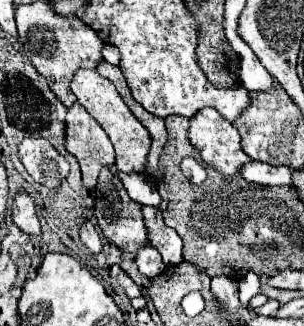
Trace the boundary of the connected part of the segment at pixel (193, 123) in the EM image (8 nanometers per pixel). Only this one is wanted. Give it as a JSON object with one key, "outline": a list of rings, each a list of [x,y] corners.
{"outline":[[[214,108],[200,110],[190,120],[190,142],[206,164],[224,176],[238,174],[238,166],[250,158],[240,148],[240,134]]]}

